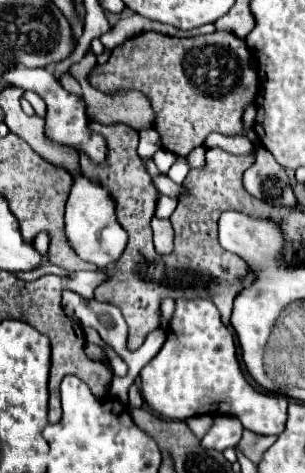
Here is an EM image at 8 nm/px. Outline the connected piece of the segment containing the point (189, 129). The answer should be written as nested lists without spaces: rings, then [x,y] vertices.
[[[216,31],[212,35],[200,35],[200,37],[166,37],[160,33],[142,33],[138,37],[132,37],[124,41],[122,45],[114,47],[110,59],[104,65],[96,65],[88,81],[92,87],[112,93],[116,89],[138,89],[152,101],[152,107],[156,111],[154,127],[162,133],[162,139],[166,141],[166,149],[176,155],[188,155],[194,147],[200,147],[208,133],[218,131],[224,135],[236,135],[242,133],[242,111],[248,103],[256,97],[256,71],[250,67],[250,49],[246,43],[232,33]]]

